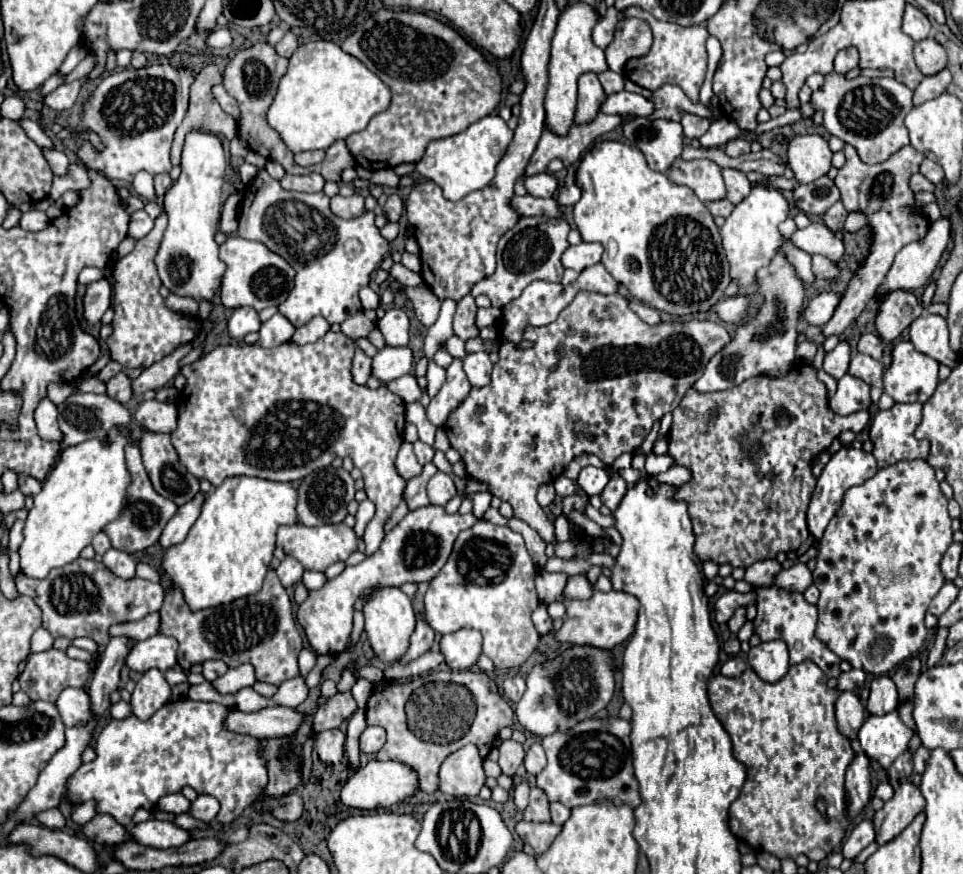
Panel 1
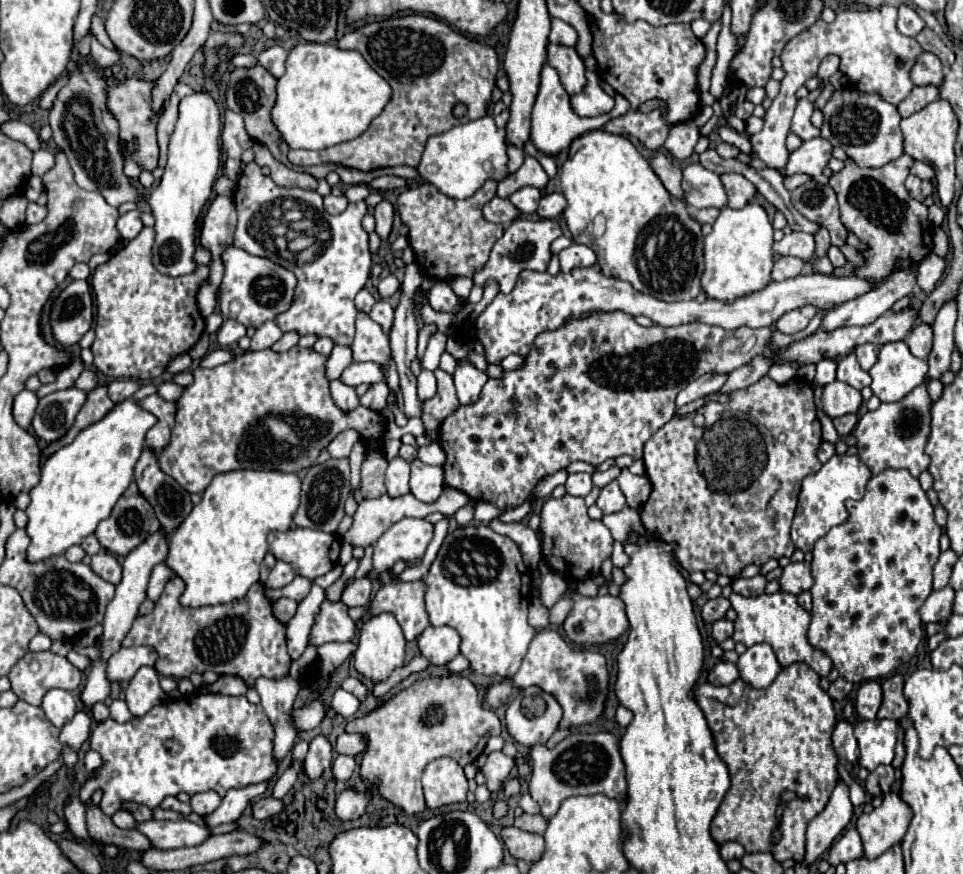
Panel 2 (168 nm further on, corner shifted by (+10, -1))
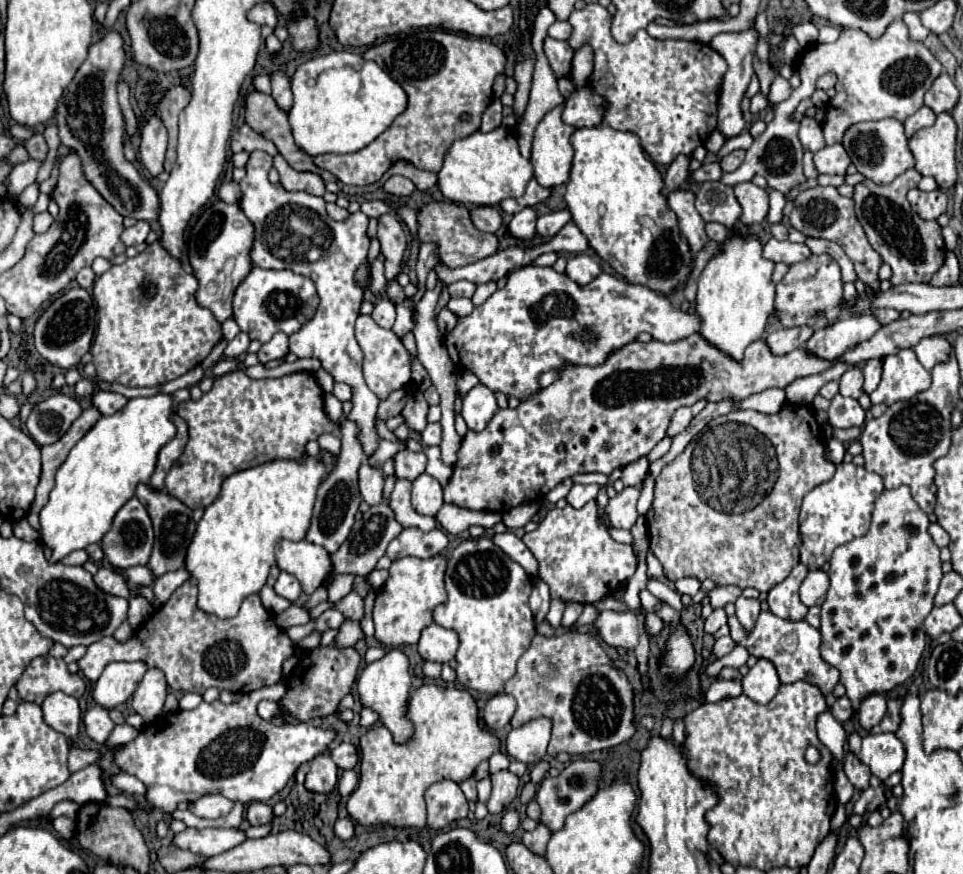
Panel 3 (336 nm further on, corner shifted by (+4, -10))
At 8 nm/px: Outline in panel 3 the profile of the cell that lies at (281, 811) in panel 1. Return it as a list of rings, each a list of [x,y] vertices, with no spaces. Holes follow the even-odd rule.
[[[251,803],[251,805],[247,807],[245,817],[247,817],[247,821],[249,821],[251,825],[267,825],[267,823],[273,821],[275,815],[273,815],[271,805],[267,805],[267,803]]]

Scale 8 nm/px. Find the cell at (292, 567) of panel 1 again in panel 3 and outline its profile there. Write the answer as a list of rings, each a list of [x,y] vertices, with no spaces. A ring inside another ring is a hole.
[[[281,571],[281,575],[279,575],[279,579],[277,579],[273,589],[275,589],[277,595],[289,599],[291,603],[295,603],[295,601],[299,601],[303,597],[301,595],[301,583],[293,575],[289,575],[285,571]]]

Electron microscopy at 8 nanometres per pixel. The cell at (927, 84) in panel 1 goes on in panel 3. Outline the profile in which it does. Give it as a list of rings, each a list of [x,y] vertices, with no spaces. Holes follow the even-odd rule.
[[[923,105],[919,111],[915,111],[911,117],[907,117],[907,121],[905,121],[905,135],[911,137],[915,131],[933,125],[935,117],[937,115],[931,113],[931,109],[927,109],[927,105]]]

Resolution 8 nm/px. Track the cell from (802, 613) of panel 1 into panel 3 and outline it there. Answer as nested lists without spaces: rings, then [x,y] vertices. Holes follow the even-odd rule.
[[[761,611],[755,629],[747,631],[743,625],[739,625],[739,619],[735,615],[729,617],[729,629],[731,637],[737,645],[745,647],[751,655],[769,659],[777,673],[781,683],[795,683],[795,681],[807,681],[821,689],[823,695],[829,695],[833,687],[839,683],[839,671],[825,663],[819,653],[821,635],[815,627],[807,625],[807,621],[783,621],[781,617],[775,617],[771,611]]]

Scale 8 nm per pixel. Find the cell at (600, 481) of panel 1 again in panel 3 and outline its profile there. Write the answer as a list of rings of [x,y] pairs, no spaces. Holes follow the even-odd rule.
[[[573,485],[573,489],[569,491],[569,495],[565,499],[571,507],[581,509],[585,503],[595,499],[597,493],[599,493],[599,485]]]

